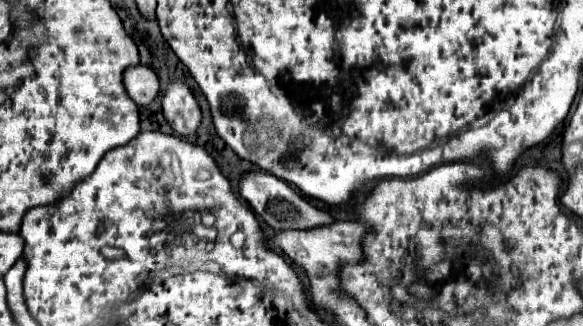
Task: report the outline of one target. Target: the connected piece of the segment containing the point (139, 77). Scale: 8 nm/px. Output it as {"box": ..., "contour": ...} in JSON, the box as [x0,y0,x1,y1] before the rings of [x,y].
{"box":[124,64,158,104],"contour":[[[136,64],[124,70],[124,88],[136,104],[150,104],[158,96],[158,76],[152,68]]]}

